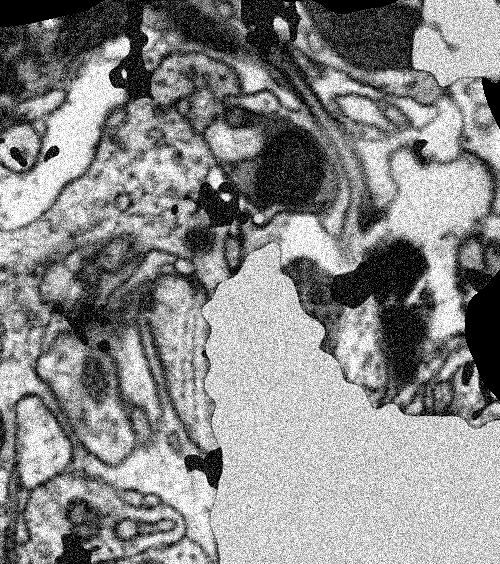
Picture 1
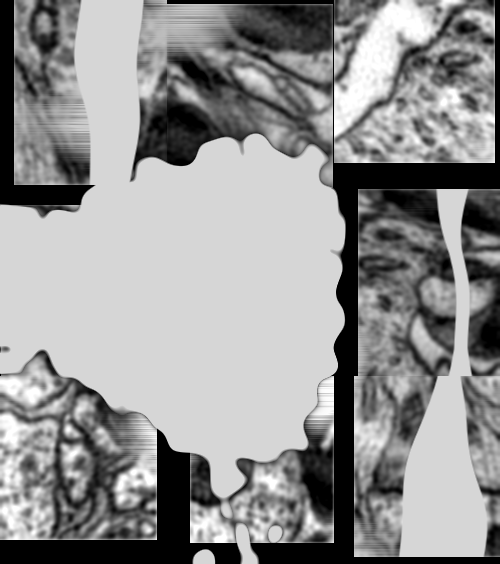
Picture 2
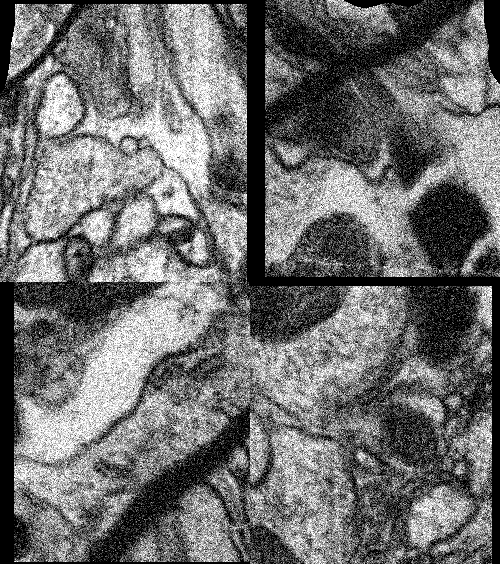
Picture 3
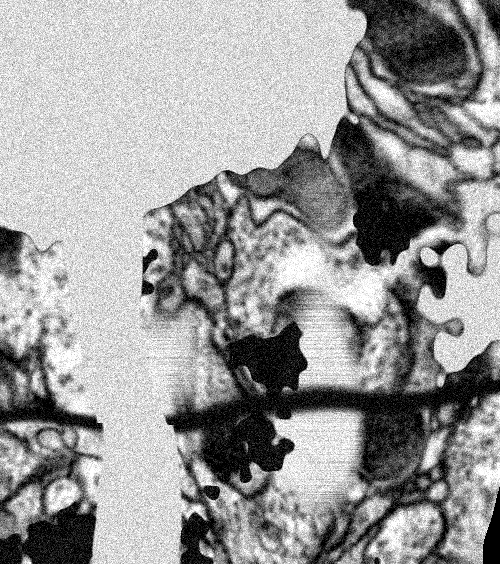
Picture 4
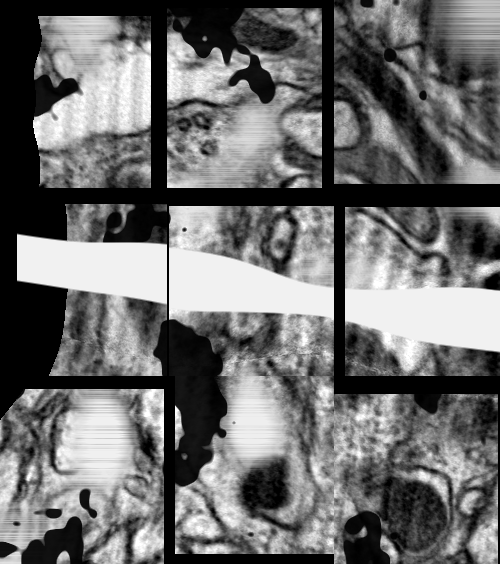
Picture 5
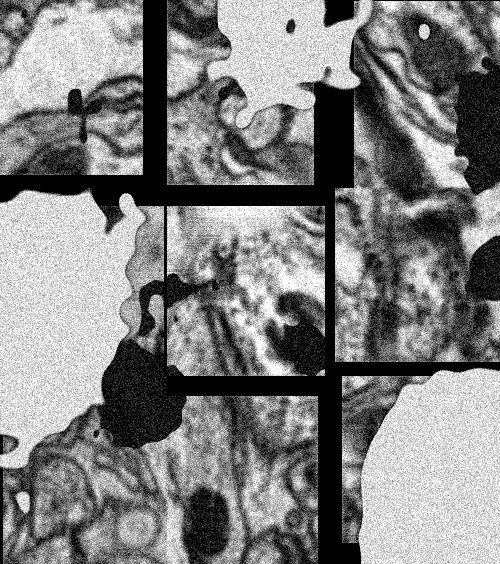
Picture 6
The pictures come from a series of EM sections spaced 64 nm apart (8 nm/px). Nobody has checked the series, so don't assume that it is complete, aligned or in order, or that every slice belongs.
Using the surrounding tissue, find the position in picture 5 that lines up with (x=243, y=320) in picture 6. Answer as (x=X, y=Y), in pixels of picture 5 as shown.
(x=295, y=363)

